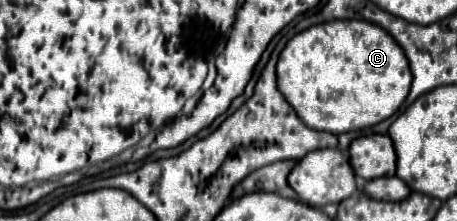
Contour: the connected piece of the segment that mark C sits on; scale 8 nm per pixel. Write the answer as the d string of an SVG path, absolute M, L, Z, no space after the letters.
M330 21L314 25L296 37L292 37L282 49L276 63L278 89L286 101L294 107L298 117L316 131L328 131L334 135L360 131L372 127L396 113L410 93L412 73L402 47L380 25L368 21Z

